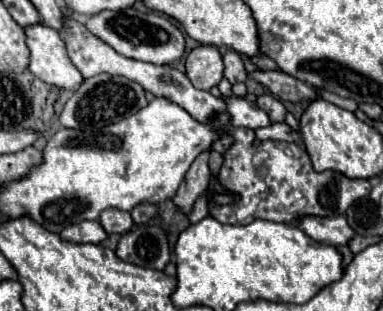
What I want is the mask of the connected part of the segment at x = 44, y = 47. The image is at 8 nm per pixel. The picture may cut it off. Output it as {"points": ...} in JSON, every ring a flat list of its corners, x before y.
{"points":[[29,24,23,30,29,48,29,70,51,86,75,90,83,76,71,64,61,34,45,24]]}

